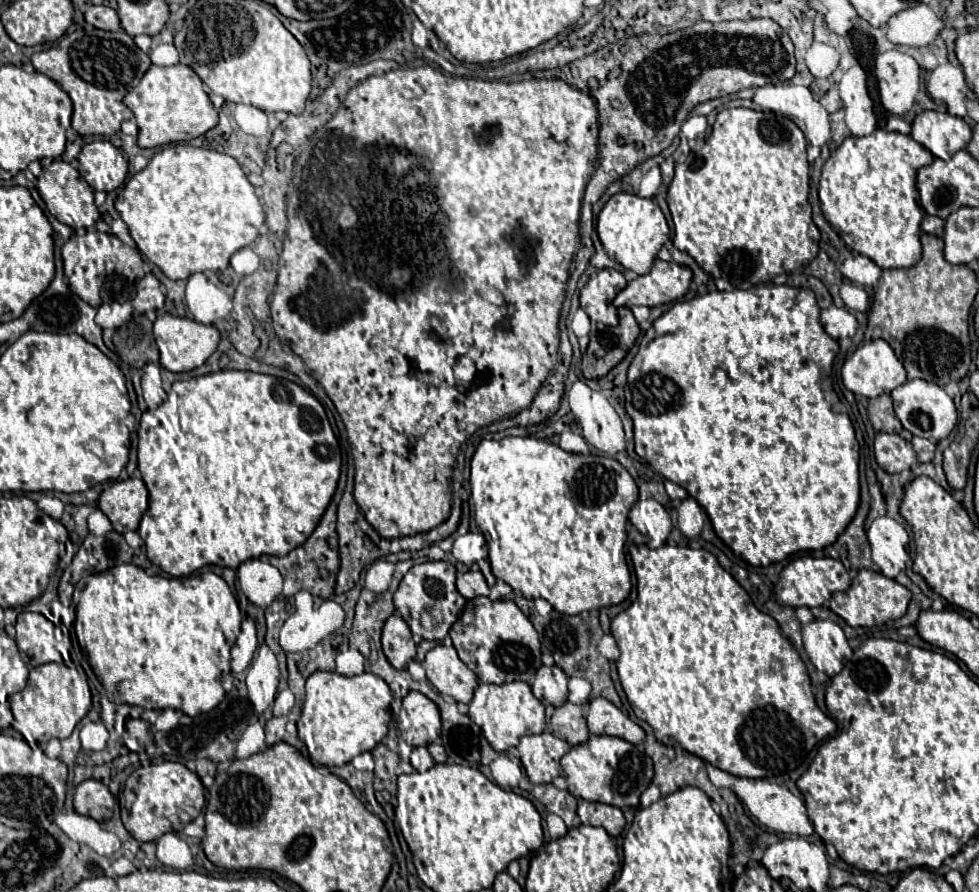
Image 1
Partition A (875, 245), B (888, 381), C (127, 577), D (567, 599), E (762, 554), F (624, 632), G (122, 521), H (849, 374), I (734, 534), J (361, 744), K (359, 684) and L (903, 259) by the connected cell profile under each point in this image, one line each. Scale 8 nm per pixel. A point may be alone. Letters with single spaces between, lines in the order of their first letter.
A L
B H
C
D
E I
F
G
J K

